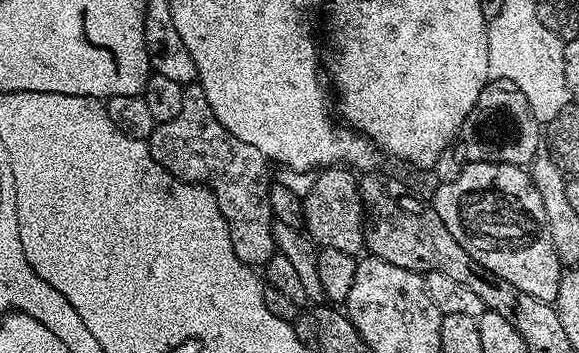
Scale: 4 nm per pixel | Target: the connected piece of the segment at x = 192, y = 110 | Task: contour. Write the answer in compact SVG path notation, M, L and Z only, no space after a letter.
M192 83L186 86L183 94L185 103L178 115L168 121L158 122L150 135L149 144L153 159L157 159L157 163L161 163L161 167L166 169L172 168L171 161L179 161L180 174L195 173L194 180L210 189L217 199L217 207L221 207L221 215L225 215L225 223L229 227L229 239L233 239L233 251L237 259L252 267L266 266L267 260L277 251L273 237L275 221L269 207L269 191L273 184L272 166L267 157L261 155L261 151L257 151L257 147L249 147L249 143L241 143L237 135L233 135L219 122L217 115L213 115L213 107L209 107L209 99L205 99L200 85Z

